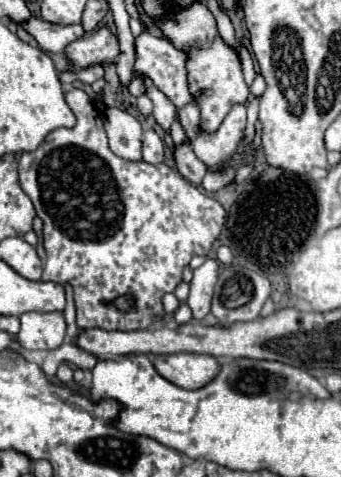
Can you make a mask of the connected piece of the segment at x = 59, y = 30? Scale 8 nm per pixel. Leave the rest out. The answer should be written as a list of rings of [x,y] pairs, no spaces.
[[[29,17],[29,21],[19,23],[47,53],[63,53],[63,49],[85,35],[85,29],[81,25],[55,25],[49,21],[43,21],[39,17]]]

